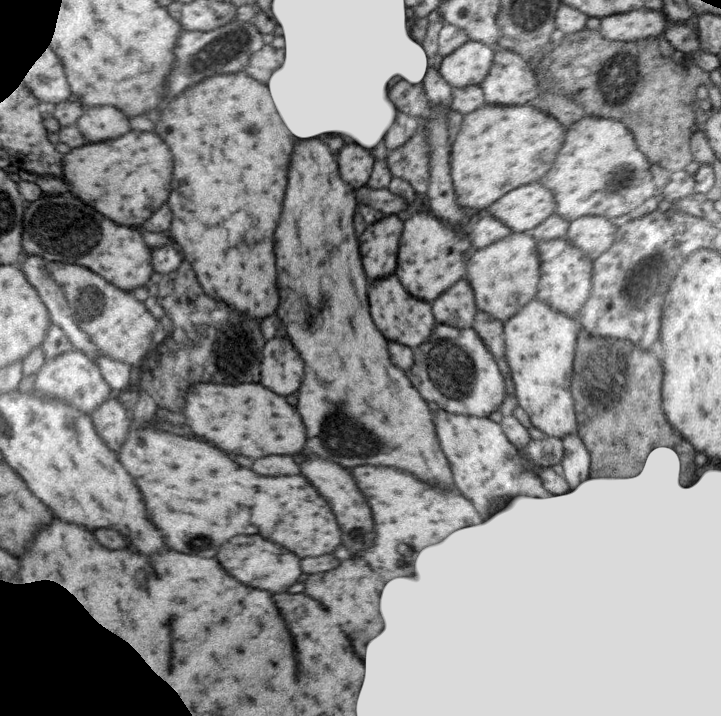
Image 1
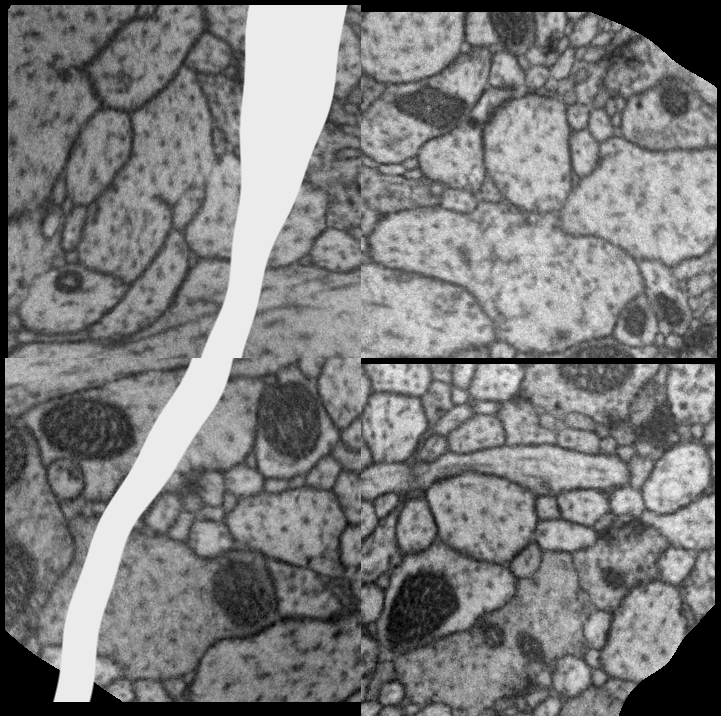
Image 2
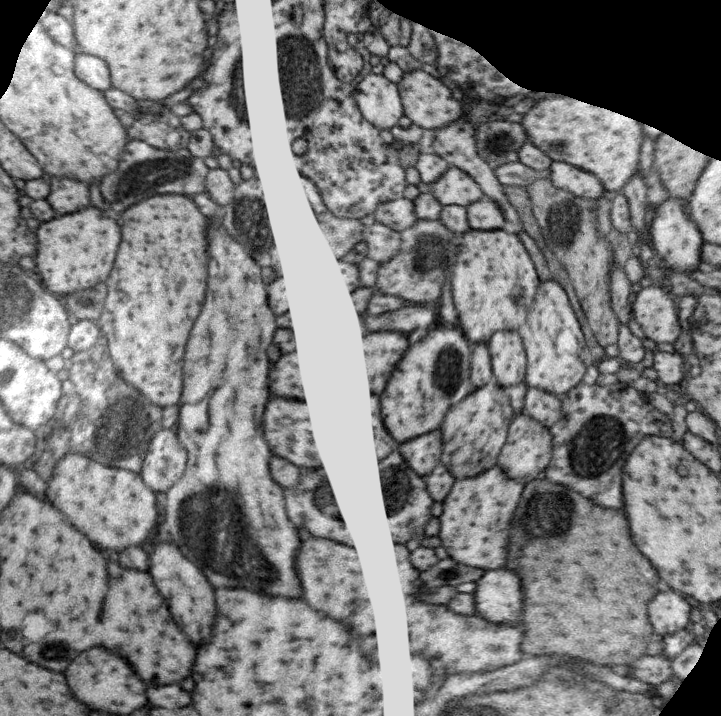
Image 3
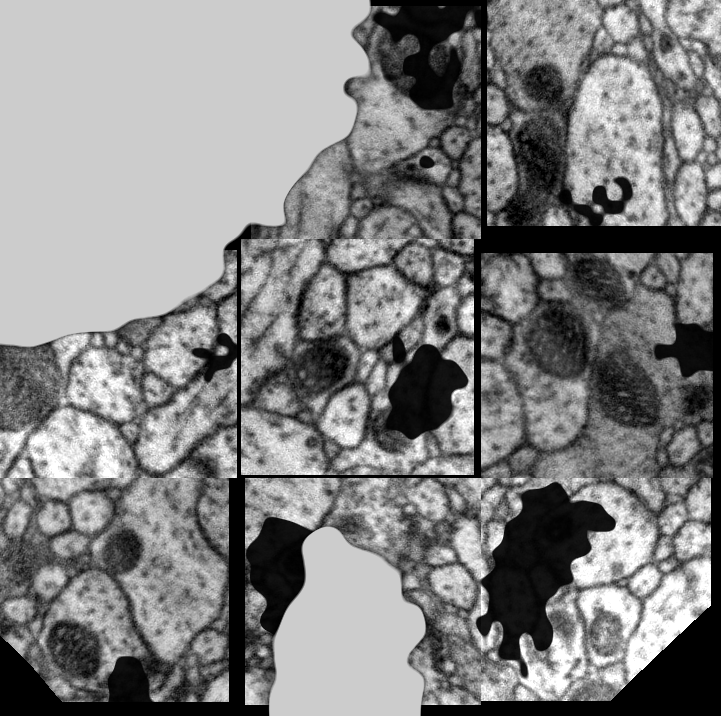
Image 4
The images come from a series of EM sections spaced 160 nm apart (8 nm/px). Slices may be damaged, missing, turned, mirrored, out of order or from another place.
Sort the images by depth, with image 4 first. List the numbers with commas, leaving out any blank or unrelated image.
4, 2, 1, 3

